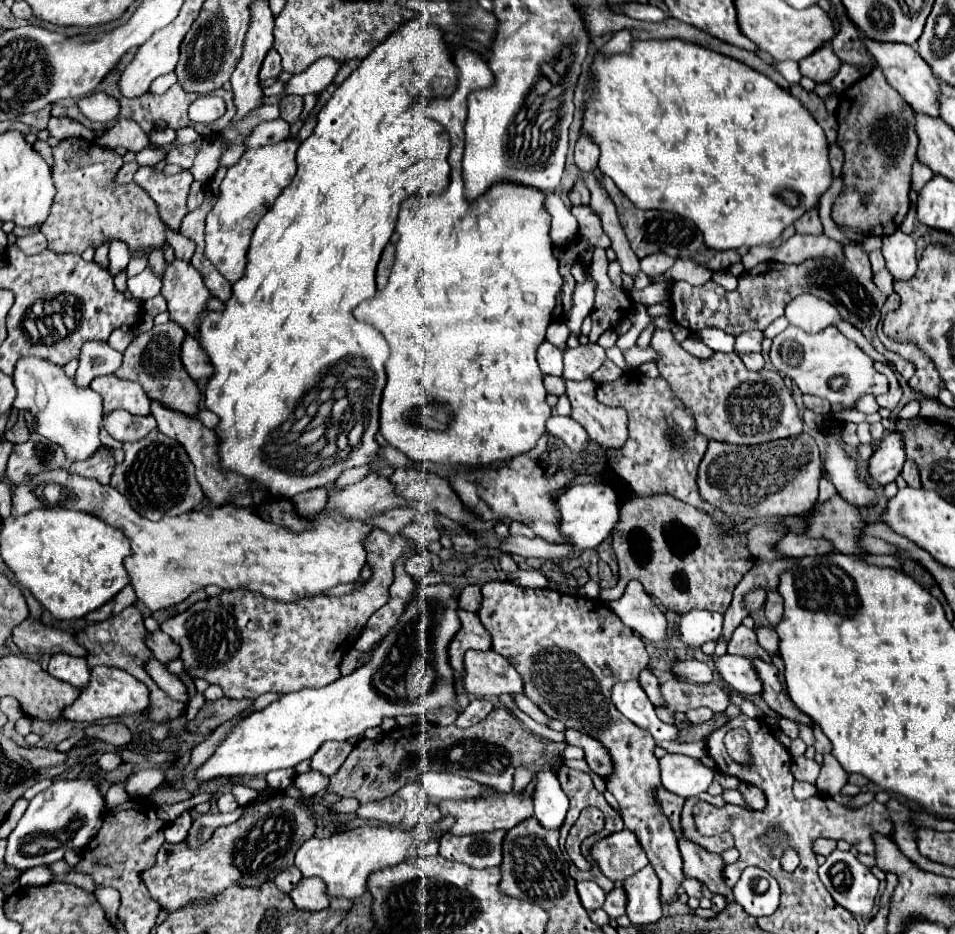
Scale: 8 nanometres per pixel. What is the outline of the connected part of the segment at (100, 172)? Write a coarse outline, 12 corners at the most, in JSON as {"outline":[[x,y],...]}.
{"outline":[[86,139],[54,147],[48,249],[164,245],[164,223],[122,157]]}

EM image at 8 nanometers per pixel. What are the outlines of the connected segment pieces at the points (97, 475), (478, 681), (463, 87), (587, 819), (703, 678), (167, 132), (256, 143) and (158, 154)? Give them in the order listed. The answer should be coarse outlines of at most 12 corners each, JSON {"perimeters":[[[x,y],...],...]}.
{"perimeters":[[[100,447],[92,459],[72,463],[68,471],[110,483],[116,467],[110,447]],[[466,651],[462,685],[474,697],[522,693],[494,651]],[[450,47],[450,183],[410,195],[388,285],[380,433],[488,465],[550,417],[536,349],[564,285],[544,191],[468,201]],[[588,807],[580,813],[566,839],[576,867],[590,869],[580,853],[584,837],[603,828],[604,815]],[[696,659],[676,661],[674,675],[690,683],[710,683],[712,669]],[[170,127],[154,129],[150,141],[156,145],[174,145],[176,131]],[[284,119],[260,123],[246,139],[246,149],[288,139]],[[150,148],[135,153],[140,166],[164,169],[165,151]]]}

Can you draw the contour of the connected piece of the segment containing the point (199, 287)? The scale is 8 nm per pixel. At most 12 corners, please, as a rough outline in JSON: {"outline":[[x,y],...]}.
{"outline":[[166,263],[170,319],[192,335],[210,297],[192,263]]}

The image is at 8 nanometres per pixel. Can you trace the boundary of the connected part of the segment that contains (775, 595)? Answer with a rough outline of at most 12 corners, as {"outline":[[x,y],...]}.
{"outline":[[768,591],[764,611],[770,625],[782,619],[782,595]]}

